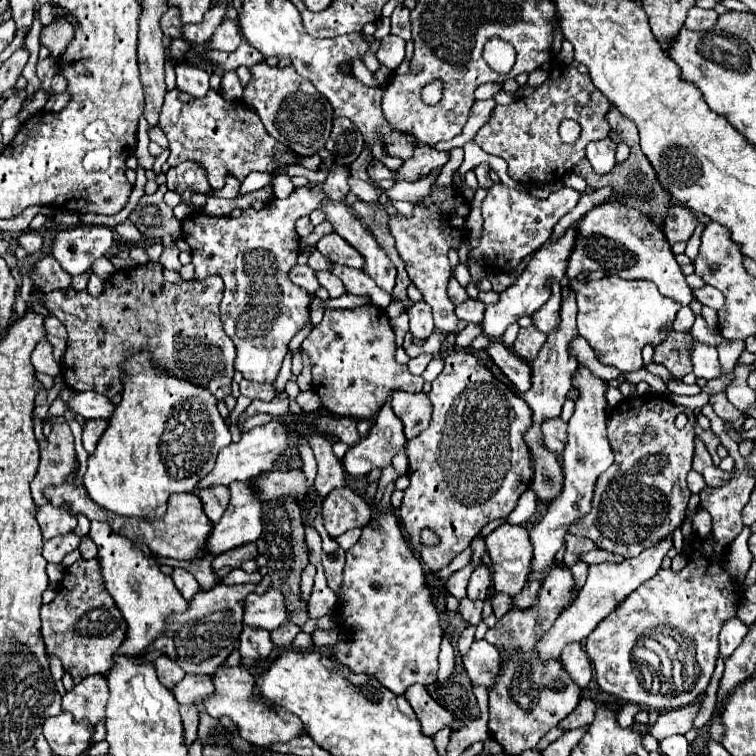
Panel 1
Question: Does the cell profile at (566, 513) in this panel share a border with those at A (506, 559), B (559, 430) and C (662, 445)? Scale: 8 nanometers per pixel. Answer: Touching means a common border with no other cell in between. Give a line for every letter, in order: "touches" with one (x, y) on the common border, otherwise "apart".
A: touches (532, 551)
B: touches (566, 439)
C: touches (599, 476)

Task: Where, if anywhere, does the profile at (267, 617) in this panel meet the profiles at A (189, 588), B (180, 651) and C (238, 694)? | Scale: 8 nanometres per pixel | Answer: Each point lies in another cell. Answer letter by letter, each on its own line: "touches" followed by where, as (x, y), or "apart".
A: apart
B: touches (245, 600)
C: apart

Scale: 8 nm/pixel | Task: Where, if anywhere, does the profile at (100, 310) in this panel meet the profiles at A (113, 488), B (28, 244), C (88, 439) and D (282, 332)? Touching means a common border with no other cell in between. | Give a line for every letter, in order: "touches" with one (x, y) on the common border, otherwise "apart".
A: touches (162, 373)
B: apart
C: apart
D: touches (220, 314)

